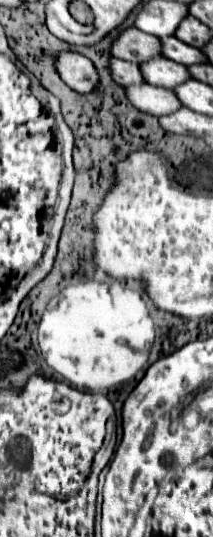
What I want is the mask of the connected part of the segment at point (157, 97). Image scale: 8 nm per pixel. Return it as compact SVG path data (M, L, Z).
M138 83L138 85L124 87L124 91L136 109L154 117L174 113L176 109L182 107L172 89L160 89L156 85Z

